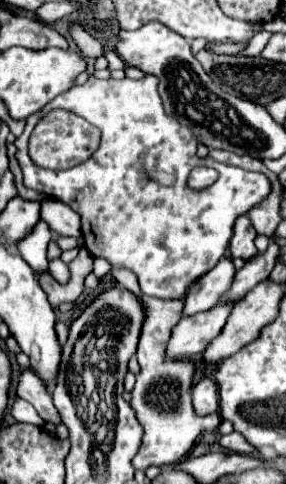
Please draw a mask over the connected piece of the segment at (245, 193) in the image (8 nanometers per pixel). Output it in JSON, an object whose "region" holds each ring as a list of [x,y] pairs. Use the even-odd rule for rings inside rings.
{"region":[[[146,74],[140,80],[122,78],[122,80],[98,80],[94,76],[88,78],[82,86],[72,86],[68,92],[56,96],[48,106],[40,112],[26,118],[26,128],[20,138],[16,138],[16,160],[24,174],[24,186],[56,200],[68,204],[82,218],[82,238],[88,252],[96,258],[104,258],[112,268],[128,268],[138,280],[140,288],[146,296],[154,296],[160,300],[180,300],[186,296],[188,288],[204,276],[208,270],[216,266],[216,262],[226,254],[228,242],[232,236],[234,220],[248,210],[252,210],[260,200],[268,198],[270,180],[260,172],[248,172],[236,166],[228,166],[212,160],[210,156],[200,158],[196,154],[196,136],[190,128],[184,128],[178,120],[172,120],[164,112],[158,80],[152,74]],[[66,108],[76,112],[90,124],[102,130],[100,148],[90,156],[84,164],[68,170],[46,170],[32,164],[28,156],[28,138],[40,116],[46,116],[50,110]],[[194,166],[214,166],[220,172],[220,178],[214,186],[204,190],[192,190],[186,184],[186,178]]]}

